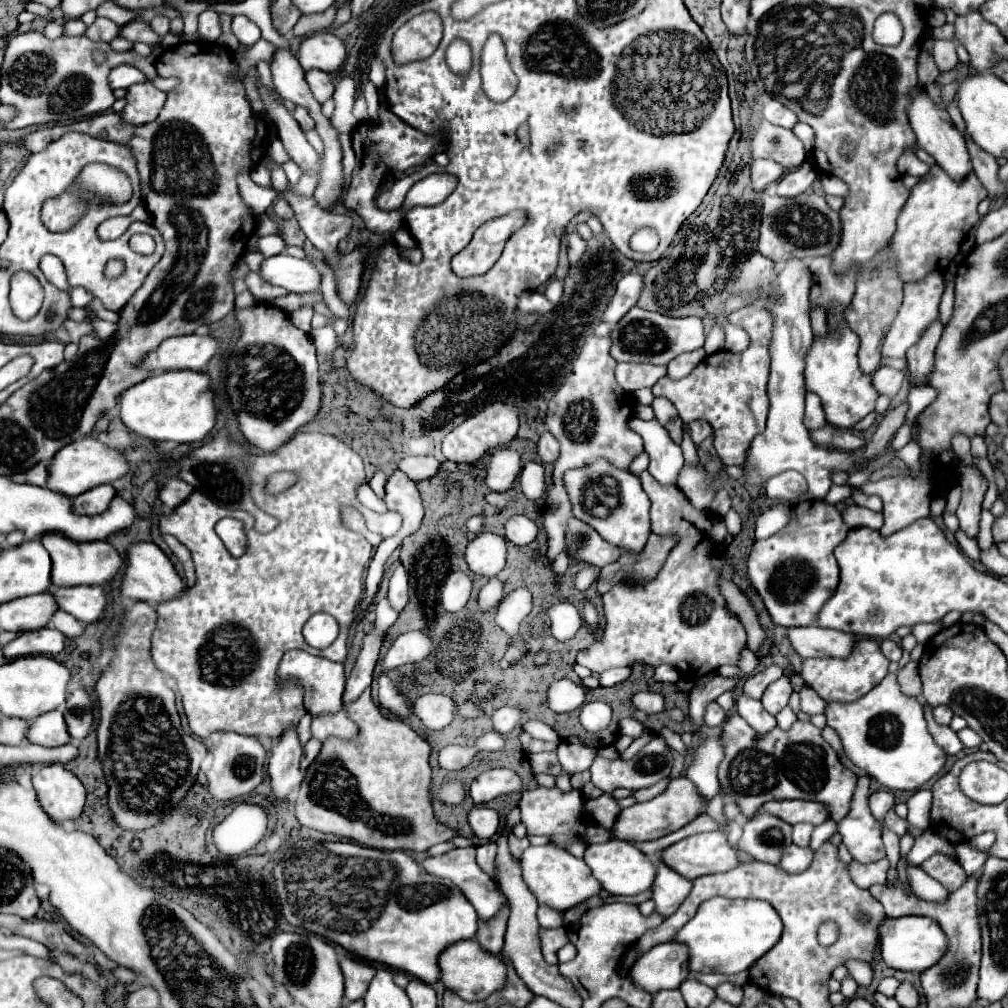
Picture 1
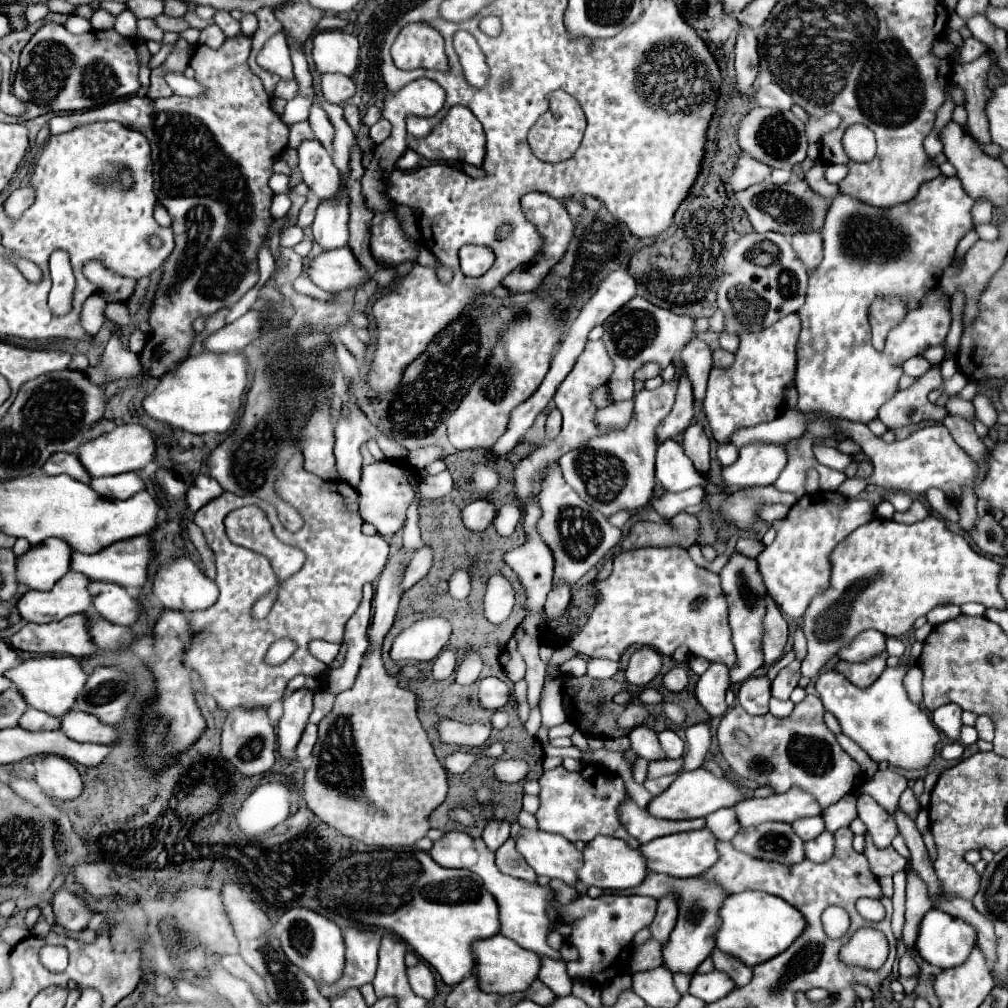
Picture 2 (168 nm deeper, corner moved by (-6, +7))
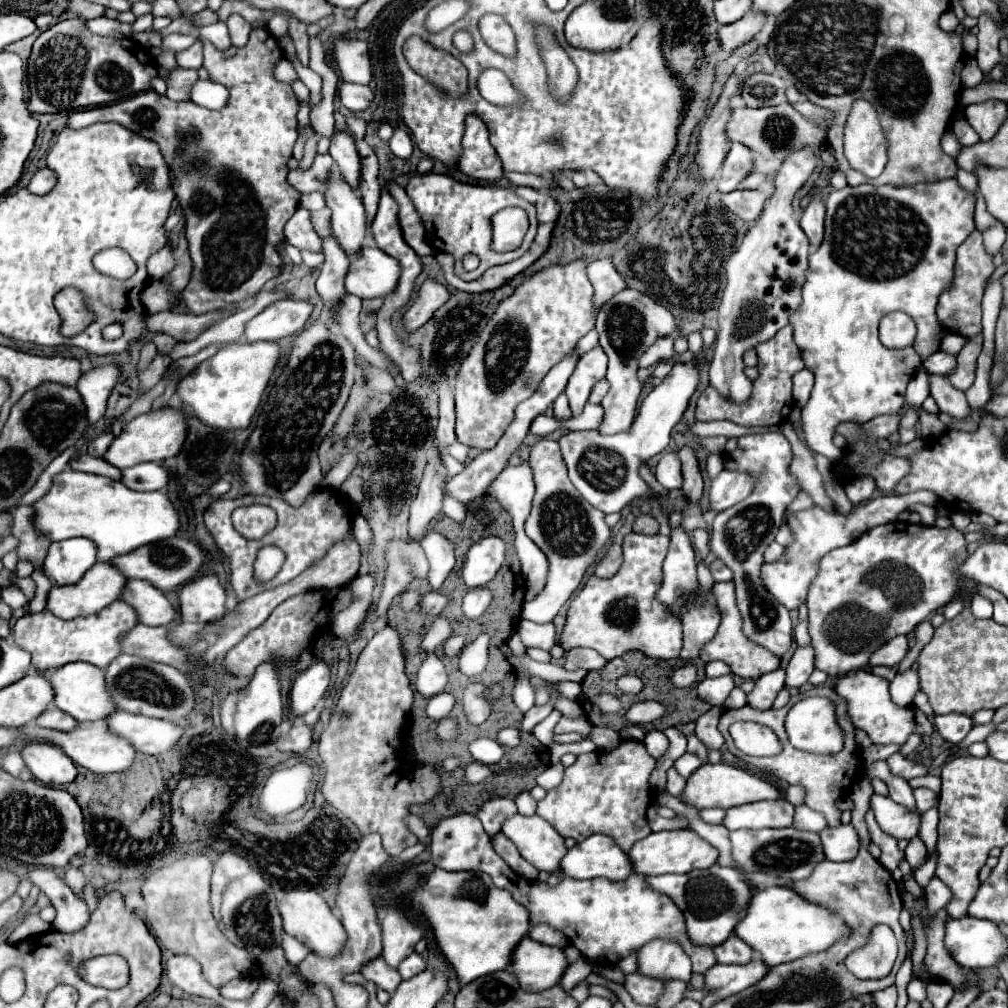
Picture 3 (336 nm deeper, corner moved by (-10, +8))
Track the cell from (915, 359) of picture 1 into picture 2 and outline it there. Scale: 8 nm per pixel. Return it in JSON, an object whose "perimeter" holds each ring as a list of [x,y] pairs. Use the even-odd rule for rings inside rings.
{"perimeter":[[[933,365],[925,375],[917,379],[917,383],[905,391],[899,391],[893,399],[889,399],[879,409],[879,421],[887,425],[887,429],[897,429],[901,425],[909,423],[921,423],[921,421],[943,421],[947,415],[947,409],[935,407],[929,403],[927,395],[931,389],[941,387],[943,379],[939,373],[939,367]]]}

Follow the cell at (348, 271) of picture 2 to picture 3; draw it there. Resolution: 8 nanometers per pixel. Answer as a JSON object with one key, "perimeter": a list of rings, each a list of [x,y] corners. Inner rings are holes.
{"perimeter":[[[363,246],[361,254],[353,258],[345,274],[345,290],[359,298],[383,298],[389,294],[399,278],[399,264],[395,258],[383,254],[375,246]]]}

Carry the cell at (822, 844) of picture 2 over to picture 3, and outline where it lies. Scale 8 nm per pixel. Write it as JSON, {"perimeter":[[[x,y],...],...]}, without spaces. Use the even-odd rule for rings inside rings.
{"perimeter":[[[851,824],[825,828],[821,832],[821,844],[825,850],[825,858],[833,862],[853,860],[853,856],[857,856],[857,850],[859,850],[859,838]]]}

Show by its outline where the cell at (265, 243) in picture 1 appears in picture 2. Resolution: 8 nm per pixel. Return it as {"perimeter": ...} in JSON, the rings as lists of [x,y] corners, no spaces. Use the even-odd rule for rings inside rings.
{"perimeter":[[[289,227],[289,229],[285,229],[285,231],[281,233],[281,247],[295,247],[297,243],[303,241],[303,237],[305,237],[303,229],[299,229],[299,227]]]}

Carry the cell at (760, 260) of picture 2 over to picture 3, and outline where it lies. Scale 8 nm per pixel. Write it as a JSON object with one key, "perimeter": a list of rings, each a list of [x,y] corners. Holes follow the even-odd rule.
{"perimeter":[[[811,148],[791,152],[785,158],[775,180],[775,194],[727,262],[727,286],[719,304],[719,330],[709,378],[711,386],[733,402],[745,402],[751,394],[751,380],[743,374],[743,352],[773,338],[789,322],[789,316],[801,302],[801,286],[809,270],[809,240],[799,228],[799,222],[791,218],[791,200],[815,166],[817,158]]]}

